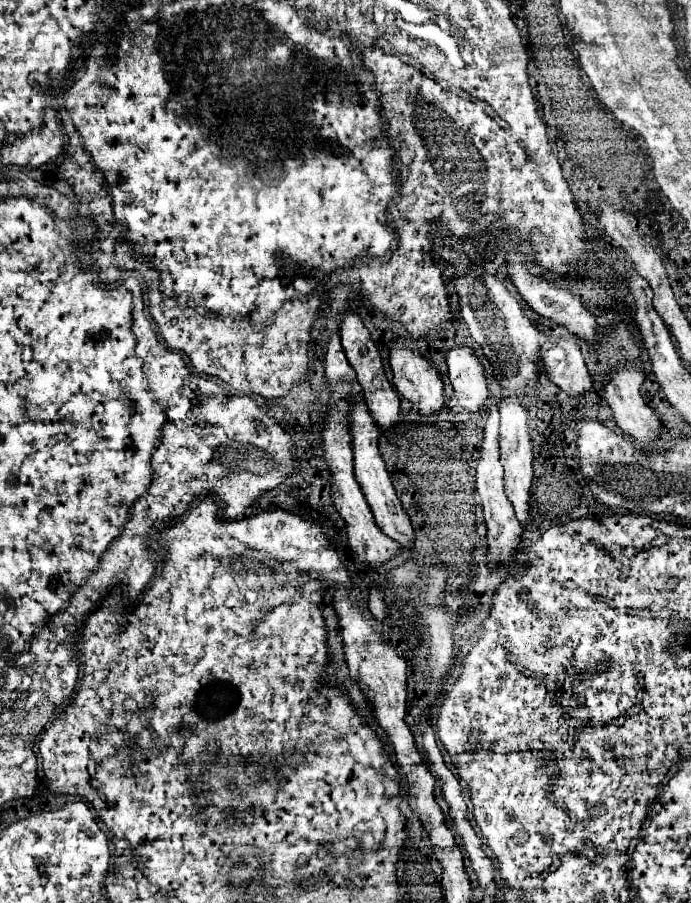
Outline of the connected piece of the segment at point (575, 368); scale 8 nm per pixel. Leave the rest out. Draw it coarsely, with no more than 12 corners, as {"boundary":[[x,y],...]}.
{"boundary":[[557,337],[547,377],[569,397],[593,379],[575,341]]}

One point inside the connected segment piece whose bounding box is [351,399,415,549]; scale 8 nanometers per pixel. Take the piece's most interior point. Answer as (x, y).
(370, 471)

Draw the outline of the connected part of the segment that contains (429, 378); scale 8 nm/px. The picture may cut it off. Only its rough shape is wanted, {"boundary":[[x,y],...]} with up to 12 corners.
{"boundary":[[391,343],[397,393],[421,415],[445,407],[443,381],[429,359]]}

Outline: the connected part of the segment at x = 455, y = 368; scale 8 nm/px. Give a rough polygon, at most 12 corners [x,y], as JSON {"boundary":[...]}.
{"boundary":[[469,347],[447,353],[449,381],[465,411],[489,397],[483,365]]}

